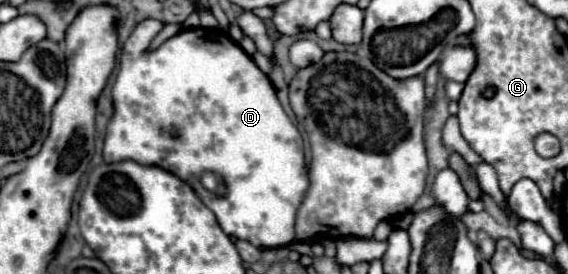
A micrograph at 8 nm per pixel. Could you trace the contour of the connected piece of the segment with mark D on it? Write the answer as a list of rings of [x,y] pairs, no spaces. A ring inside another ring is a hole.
[[[145,18],[141,20],[141,24],[137,24],[137,28],[131,32],[131,36],[127,38],[123,52],[121,52],[121,70],[117,74],[117,80],[113,84],[111,96],[113,96],[113,116],[107,124],[107,138],[105,138],[105,162],[113,164],[113,162],[123,162],[123,160],[133,160],[137,164],[143,166],[159,166],[171,174],[175,174],[177,178],[181,178],[185,184],[189,184],[195,194],[201,198],[201,202],[215,214],[219,226],[223,228],[225,234],[241,238],[251,242],[257,248],[279,248],[279,246],[287,246],[295,240],[295,216],[297,210],[305,198],[305,192],[309,188],[309,176],[307,176],[307,168],[305,168],[305,156],[303,156],[303,138],[297,130],[297,126],[293,124],[293,120],[285,114],[281,102],[277,100],[275,88],[271,84],[271,80],[267,78],[265,72],[261,72],[257,68],[257,64],[251,60],[251,56],[247,56],[227,34],[223,34],[221,30],[207,30],[207,28],[193,28],[193,30],[181,30],[177,36],[169,38],[167,42],[163,42],[155,52],[147,52],[149,42],[157,36],[157,32],[161,30],[161,22],[155,18]],[[203,172],[213,172],[215,176],[221,178],[225,192],[213,194],[209,192],[203,184],[201,184],[201,176]]]

